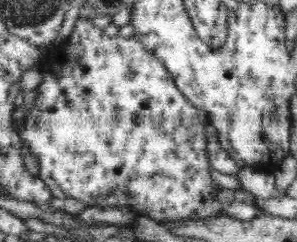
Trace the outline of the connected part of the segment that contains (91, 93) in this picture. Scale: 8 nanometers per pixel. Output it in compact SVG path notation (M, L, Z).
M79 17L76 20L75 28L65 39L65 42L53 44L50 47L50 58L38 65L43 75L43 81L36 88L38 97L34 107L24 117L25 122L21 138L23 138L24 144L29 148L31 154L37 157L40 164L40 171L37 177L39 180L44 181L52 196L62 199L76 198L85 203L86 207L97 206L97 208L105 208L105 206L120 206L123 208L125 206L126 208L129 206L138 215L147 215L151 220L164 225L181 219L208 219L216 216L227 216L237 220L248 221L261 216L263 210L261 208L255 209L249 203L240 203L239 201L233 201L229 204L220 203L212 198L215 195L215 190L221 189L221 186L217 185L209 174L210 162L206 153L208 137L205 135L206 125L209 124L208 112L193 106L193 103L177 88L173 77L169 74L161 60L149 52L149 49L141 43L141 39L135 36L135 34L124 38L120 35L109 37L101 32L103 32L103 29L99 29L93 23L93 20Z

